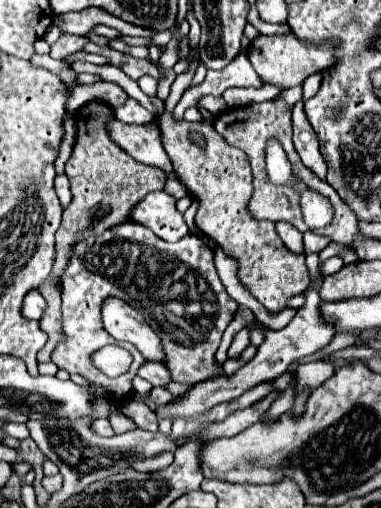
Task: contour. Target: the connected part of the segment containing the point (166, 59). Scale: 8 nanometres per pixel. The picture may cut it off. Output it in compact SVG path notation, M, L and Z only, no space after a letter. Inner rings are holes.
M173 33L173 39L167 43L167 49L165 49L165 53L161 55L161 59L159 59L159 67L163 67L163 69L171 69L175 63L177 63L177 51L175 51L175 43L177 43L177 33Z

